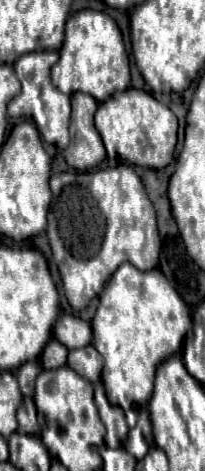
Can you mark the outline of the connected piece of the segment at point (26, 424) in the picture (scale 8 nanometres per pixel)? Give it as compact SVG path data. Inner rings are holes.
M24 398L20 408L17 410L17 432L29 434L32 436L40 435L40 426L38 426L37 409L32 398Z

